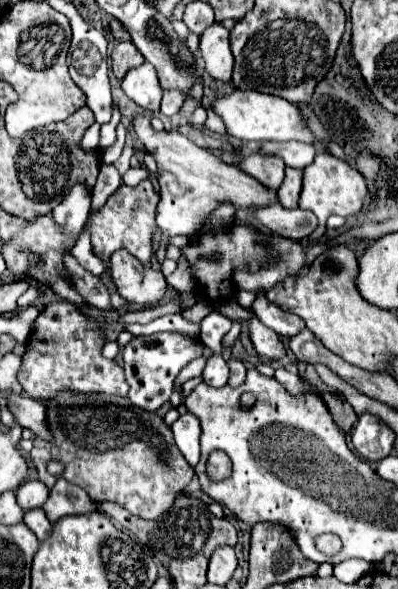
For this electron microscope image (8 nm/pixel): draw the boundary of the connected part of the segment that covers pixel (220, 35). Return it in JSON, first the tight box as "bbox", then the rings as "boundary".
{"bbox":[200,23,234,81],"boundary":[[[220,23],[210,25],[200,35],[200,51],[206,63],[206,71],[220,81],[230,81],[234,57],[230,51],[230,31]]]}

